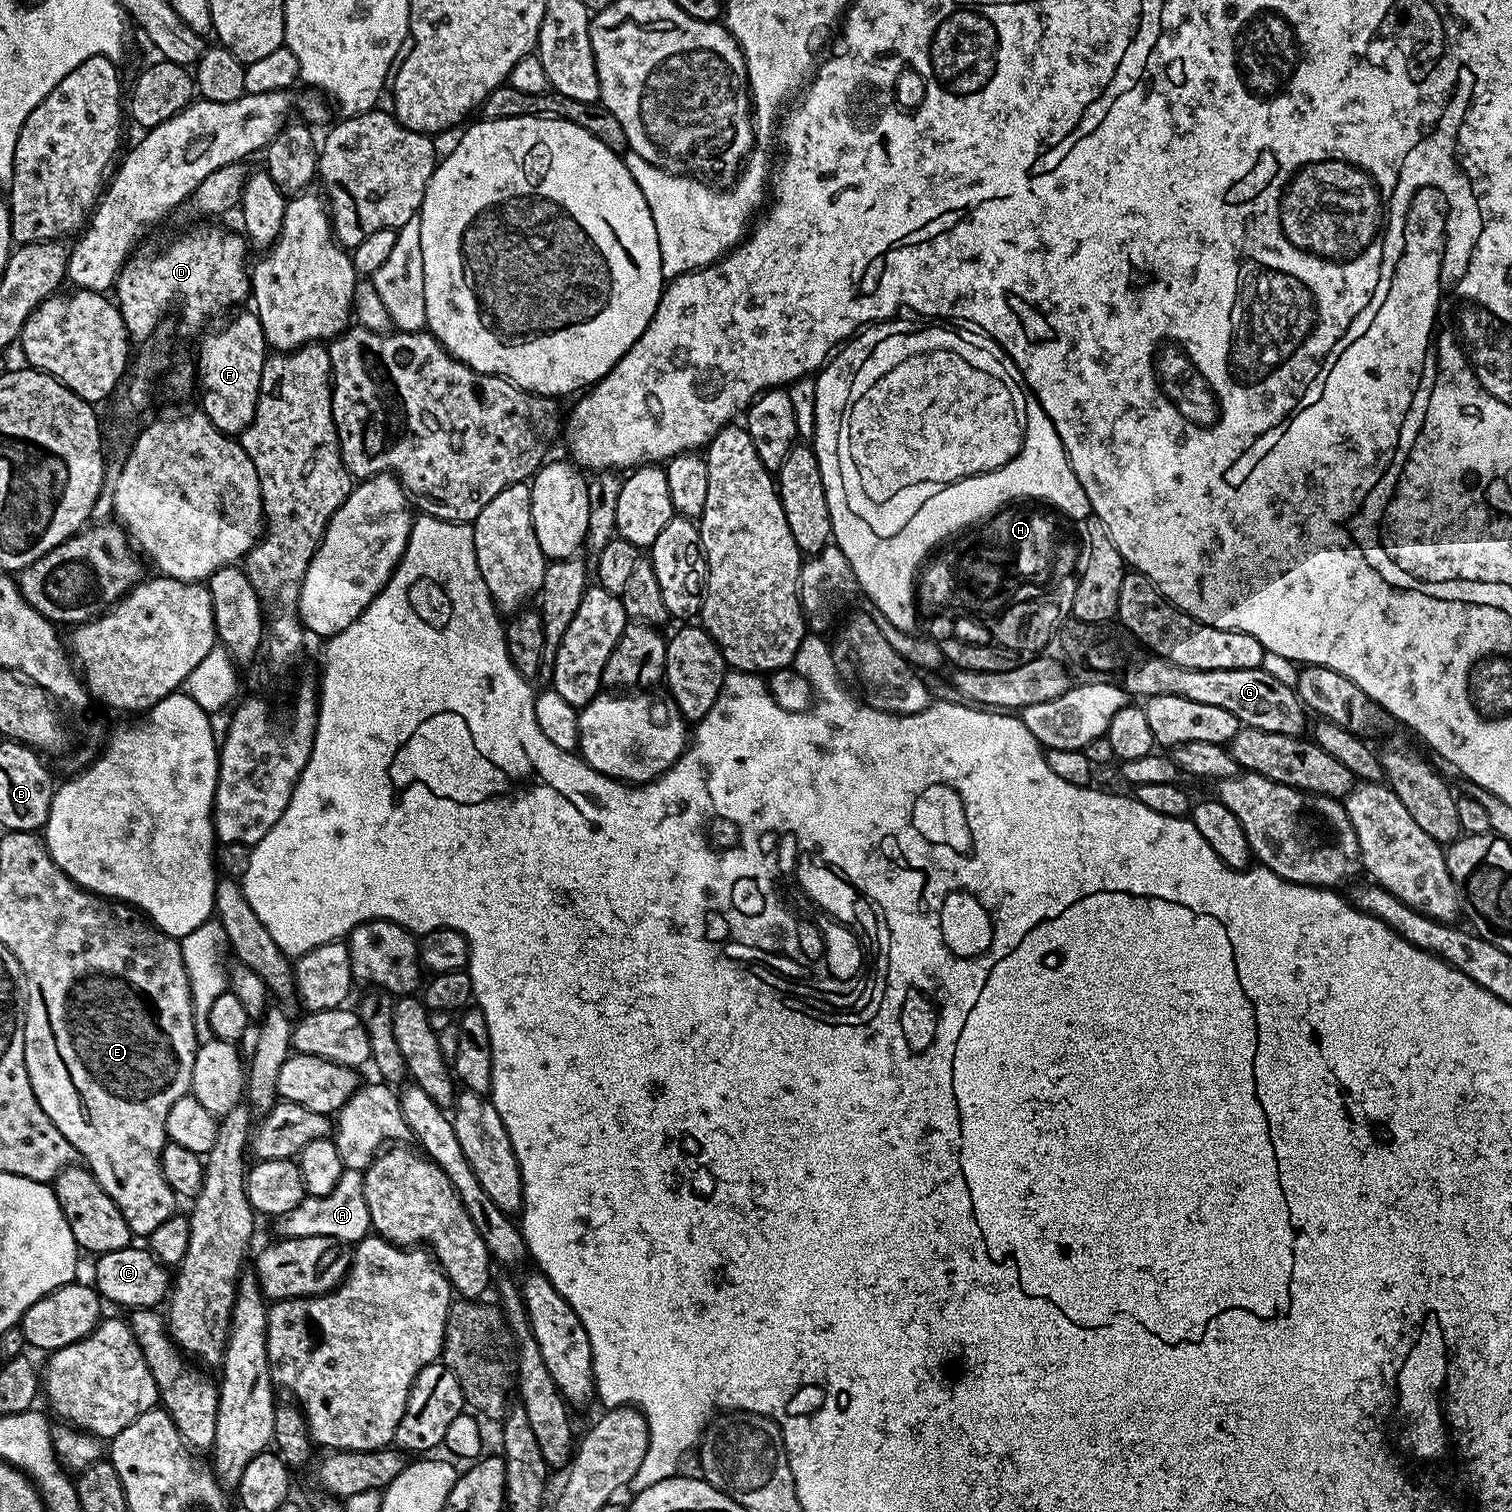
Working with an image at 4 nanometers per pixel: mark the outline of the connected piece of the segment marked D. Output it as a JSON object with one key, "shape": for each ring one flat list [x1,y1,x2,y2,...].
{"shape":[[196,228,174,241,161,256,136,254,124,263,114,285,114,300,133,341,147,341,156,325,167,317,164,315,175,300,180,303,185,326,203,329,211,316,227,313,240,306,235,304,249,299,250,259,244,253,245,237,236,232,227,232,224,228]]}

